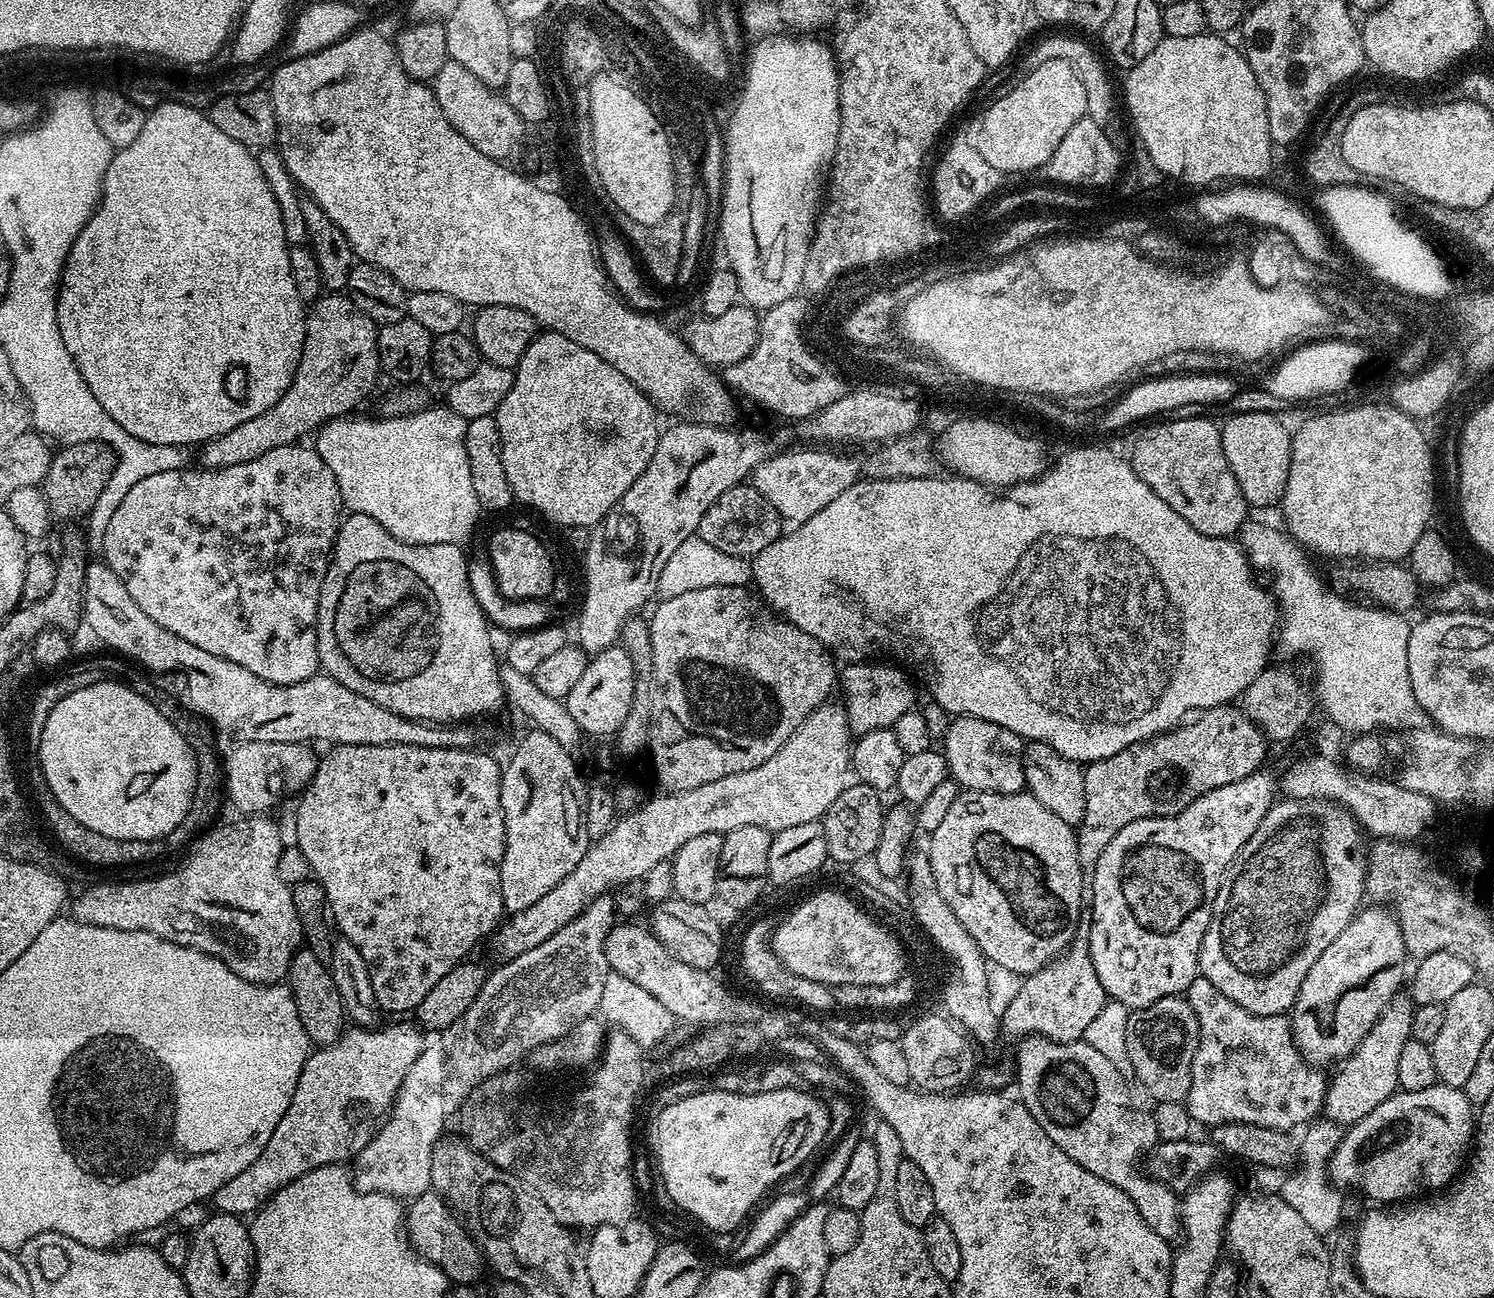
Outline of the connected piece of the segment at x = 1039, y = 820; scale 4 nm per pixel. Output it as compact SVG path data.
M961 791L938 830L930 834L930 840L928 856L936 879L934 887L972 935L985 961L996 963L1008 972L1017 972L1020 978L1032 976L1077 939L1080 907L1086 904L1086 873L1078 856L1076 832L1073 825L1046 810L1031 792Z

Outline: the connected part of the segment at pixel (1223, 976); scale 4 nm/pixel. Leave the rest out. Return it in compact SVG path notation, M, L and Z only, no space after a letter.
M1284 798L1273 803L1272 809L1266 814L1266 818L1262 818L1260 828L1254 830L1250 842L1246 842L1246 846L1242 846L1242 850L1236 855L1236 860L1229 866L1228 873L1224 875L1224 884L1218 890L1216 908L1212 912L1212 921L1202 938L1199 975L1205 976L1210 982L1214 982L1214 986L1218 986L1218 990L1222 990L1222 994L1226 994L1228 998L1238 1002L1238 1006L1242 1006L1254 1014L1272 1016L1272 976L1276 976L1282 968L1288 968L1290 962L1294 962L1306 950L1312 924L1314 924L1314 920L1318 920L1316 916L1320 916L1328 904L1346 906L1350 910L1350 914L1358 914L1358 909L1361 907L1359 900L1363 898L1364 892L1366 893L1367 870L1370 867L1370 860L1368 861L1364 857L1364 838L1366 839L1365 833L1355 816L1347 808L1333 803L1331 800L1292 800Z

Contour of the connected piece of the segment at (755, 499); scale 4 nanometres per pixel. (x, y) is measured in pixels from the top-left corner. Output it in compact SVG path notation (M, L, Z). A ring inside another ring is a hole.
M745 482L735 484L730 490L723 492L714 506L710 506L706 514L702 514L698 534L706 542L710 542L710 546L726 554L754 558L762 550L766 550L766 546L780 539L780 524L782 525L782 517L776 513L774 506L770 506L770 502L766 502L766 498L762 498L762 494L758 494L751 483Z

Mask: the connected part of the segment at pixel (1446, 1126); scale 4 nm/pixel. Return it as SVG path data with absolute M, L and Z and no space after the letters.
M1439 1082L1424 1090L1400 1090L1382 1102L1382 1106L1374 1106L1366 1118L1345 1131L1342 1142L1328 1162L1328 1174L1337 1188L1357 1188L1370 1199L1376 1200L1372 1202L1404 1202L1421 1194L1435 1193L1453 1183L1469 1155L1473 1140L1474 1105L1466 1098L1463 1090Z

